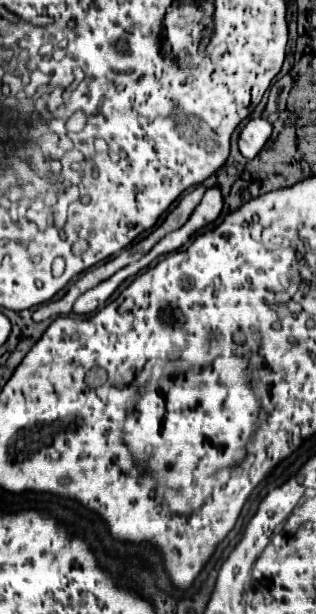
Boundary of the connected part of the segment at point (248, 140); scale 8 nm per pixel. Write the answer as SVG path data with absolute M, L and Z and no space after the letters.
M252 118L244 130L240 132L240 140L238 140L238 146L240 146L240 152L252 160L260 154L260 150L268 144L272 136L272 122L268 118Z

